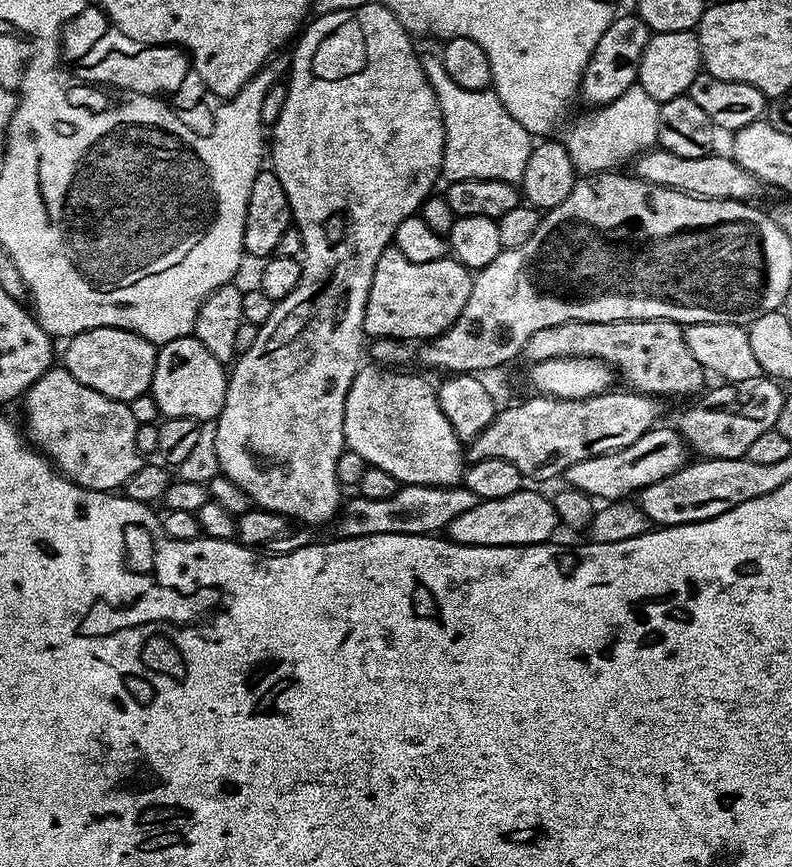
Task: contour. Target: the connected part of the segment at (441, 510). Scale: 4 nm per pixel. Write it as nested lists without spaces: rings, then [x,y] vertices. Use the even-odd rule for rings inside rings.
[[[405,484],[390,498],[366,498],[353,495],[353,500],[343,505],[334,528],[341,537],[373,536],[374,534],[414,534],[426,536],[440,534],[447,529],[458,514],[466,514],[470,506],[477,504],[476,495],[463,486],[430,486],[429,484]]]

